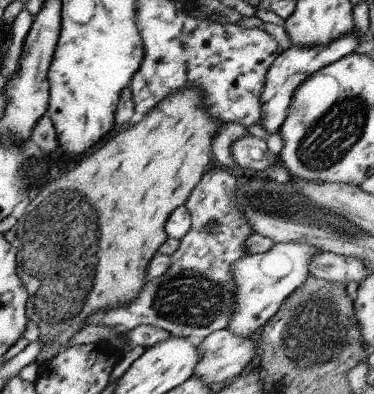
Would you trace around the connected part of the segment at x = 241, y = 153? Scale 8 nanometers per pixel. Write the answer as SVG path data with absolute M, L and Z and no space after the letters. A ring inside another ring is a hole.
M251 134L232 142L230 153L235 166L243 170L263 171L279 161L278 156L273 156L273 151L266 140Z

